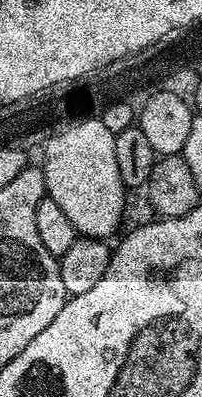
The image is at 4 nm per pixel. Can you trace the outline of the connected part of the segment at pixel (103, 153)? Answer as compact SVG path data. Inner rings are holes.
M100 119L68 125L58 128L44 142L45 192L55 199L55 203L59 203L80 236L112 238L112 233L121 225L127 196L125 184L119 175L119 163L115 163L115 135L103 127Z

